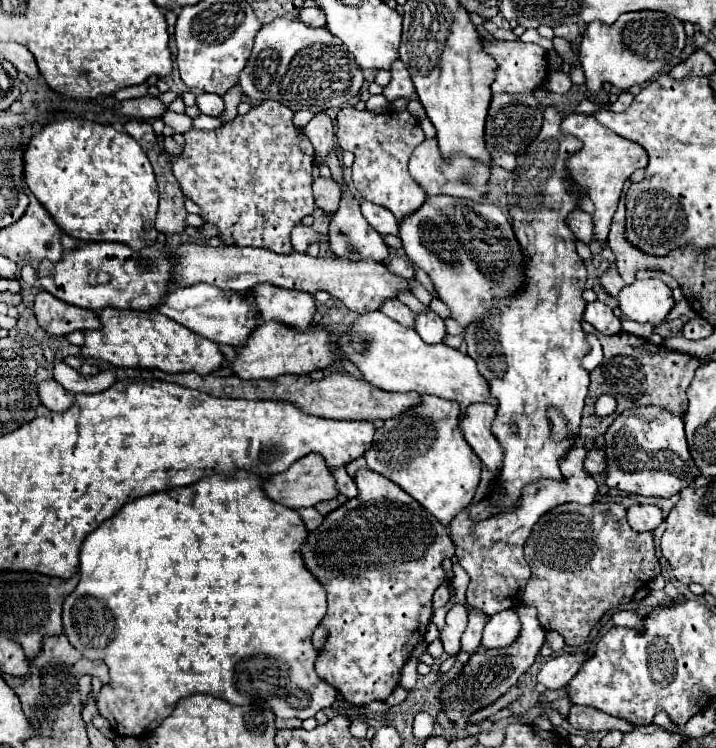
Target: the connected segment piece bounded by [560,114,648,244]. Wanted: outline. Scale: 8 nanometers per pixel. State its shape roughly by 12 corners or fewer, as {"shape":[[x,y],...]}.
{"shape":[[570,114],[562,134],[582,142],[566,160],[594,202],[604,244],[620,192],[648,154],[592,116]]}

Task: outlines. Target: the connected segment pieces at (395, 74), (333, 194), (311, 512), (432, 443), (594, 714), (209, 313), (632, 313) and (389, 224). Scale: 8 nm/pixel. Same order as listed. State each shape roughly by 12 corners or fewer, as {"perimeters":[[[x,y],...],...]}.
{"perimeters":[[[400,60],[390,68],[382,96],[388,102],[412,98],[414,84]],[[316,178],[314,200],[336,212],[342,186],[334,178]],[[300,508],[298,514],[308,530],[322,522],[316,508]],[[422,396],[364,454],[444,526],[482,472],[460,404]],[[572,706],[568,722],[586,732],[630,732],[634,724],[596,708]],[[168,288],[156,310],[212,342],[258,326],[240,292]],[[660,278],[636,280],[618,294],[620,320],[658,328],[674,308]],[[368,200],[360,210],[380,234],[398,234],[398,222],[390,210]]]}

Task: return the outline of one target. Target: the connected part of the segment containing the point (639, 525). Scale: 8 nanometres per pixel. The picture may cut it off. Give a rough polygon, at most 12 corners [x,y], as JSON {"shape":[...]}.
{"shape":[[654,504],[628,508],[628,522],[636,532],[656,530],[662,510]]}

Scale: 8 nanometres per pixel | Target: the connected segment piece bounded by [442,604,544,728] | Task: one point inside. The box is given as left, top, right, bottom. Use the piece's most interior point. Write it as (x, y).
(489, 673)

